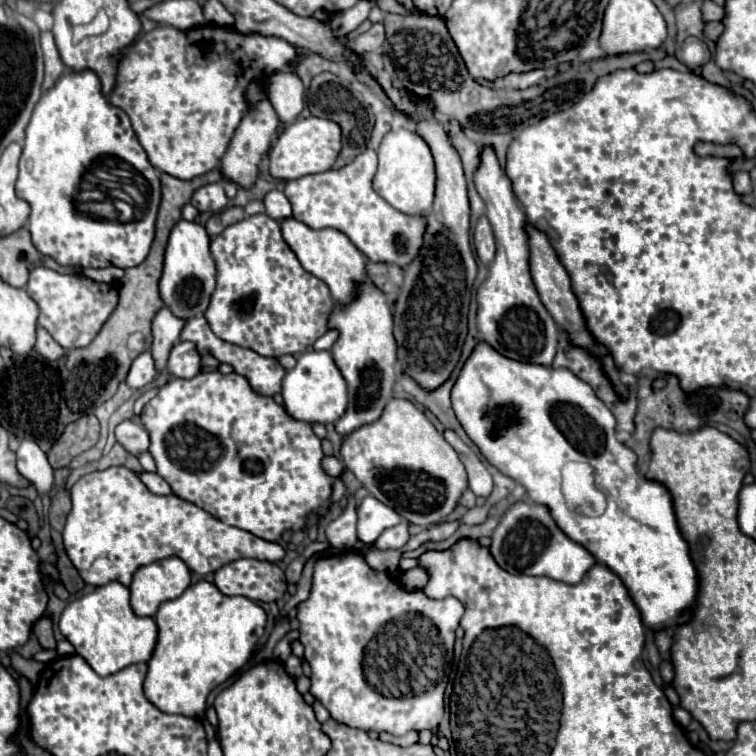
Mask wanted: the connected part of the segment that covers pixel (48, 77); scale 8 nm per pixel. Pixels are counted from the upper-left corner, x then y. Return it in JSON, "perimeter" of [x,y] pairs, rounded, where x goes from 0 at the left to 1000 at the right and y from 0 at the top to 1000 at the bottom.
{"perimeter":[[[65,41],[54,44],[54,60],[57,60],[57,70],[60,70],[60,107],[57,107],[57,120],[62,120],[86,97],[86,86],[78,78],[70,46]]]}

